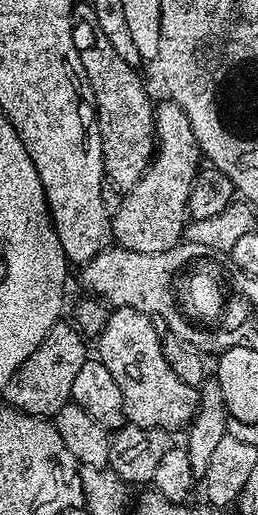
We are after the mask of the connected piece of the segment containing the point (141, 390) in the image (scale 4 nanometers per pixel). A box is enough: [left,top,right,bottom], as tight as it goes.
[97,307,199,433]

